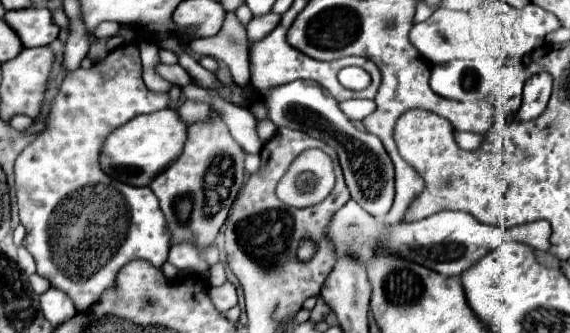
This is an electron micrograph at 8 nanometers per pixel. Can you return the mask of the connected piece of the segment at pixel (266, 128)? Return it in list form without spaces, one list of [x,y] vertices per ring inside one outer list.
[[[267,119],[267,121],[257,121],[257,133],[259,133],[259,137],[261,137],[263,141],[267,141],[269,137],[273,137],[275,131],[277,131],[277,127],[273,125],[271,119]]]

